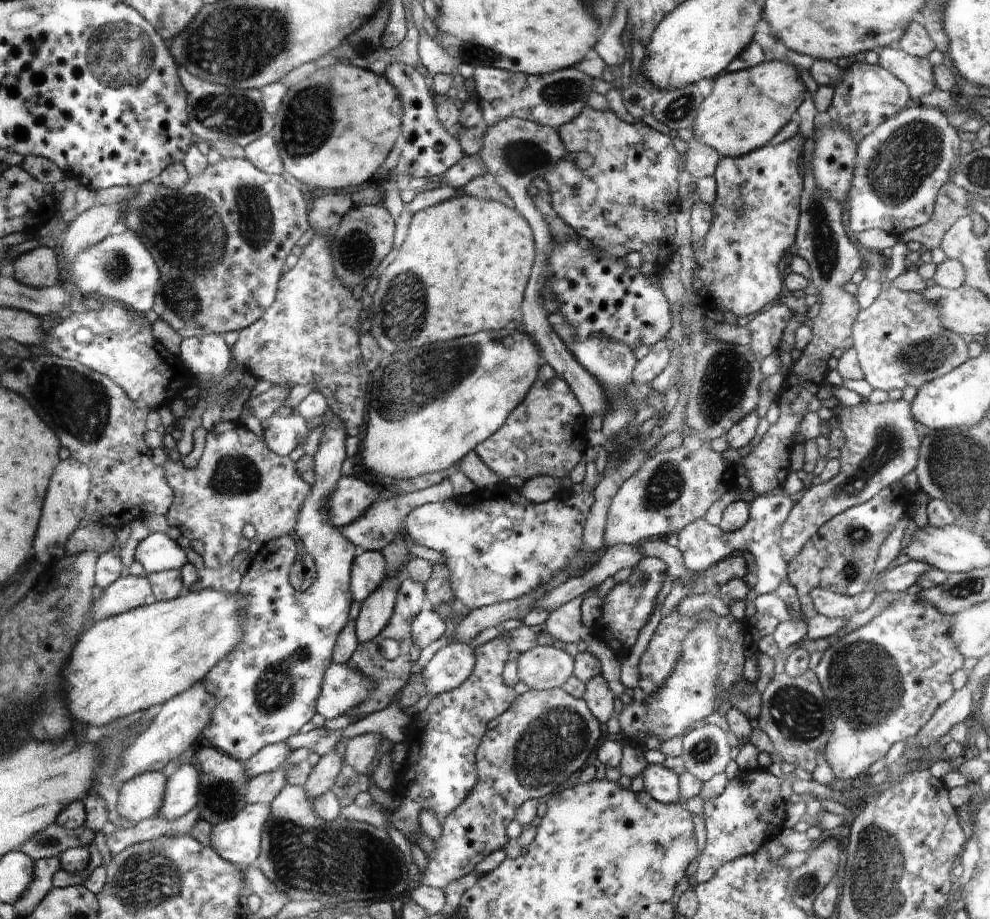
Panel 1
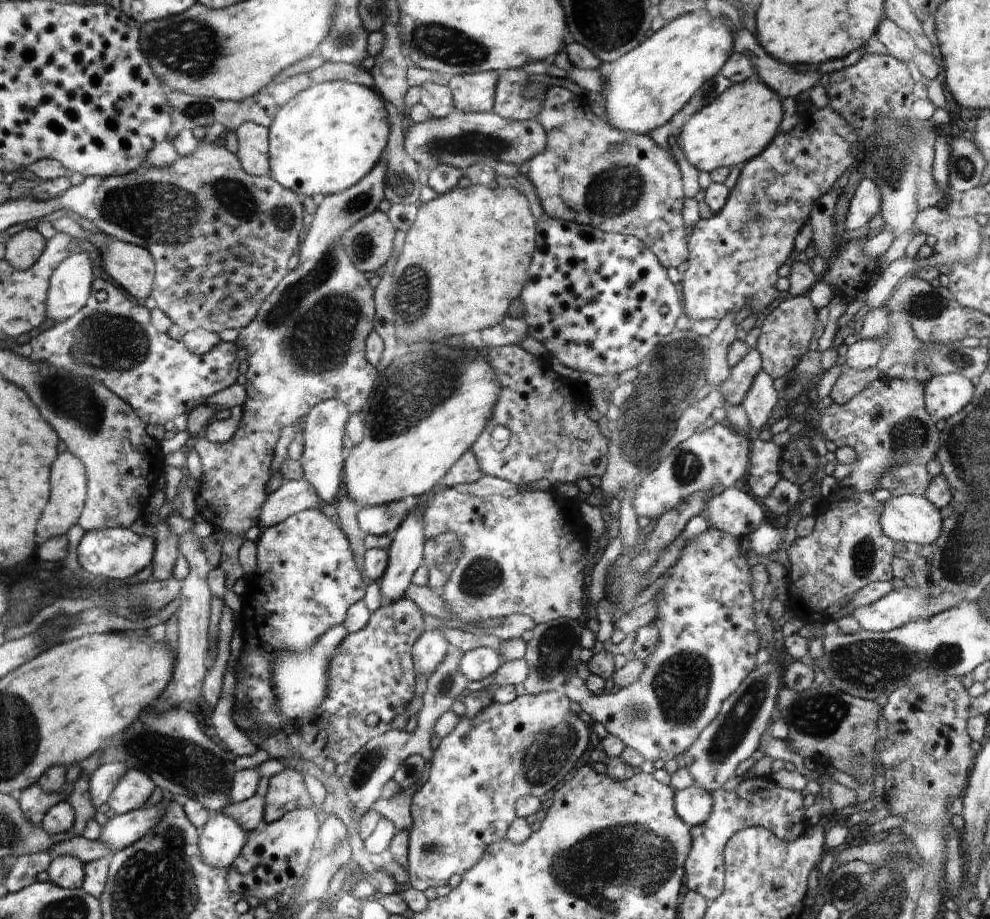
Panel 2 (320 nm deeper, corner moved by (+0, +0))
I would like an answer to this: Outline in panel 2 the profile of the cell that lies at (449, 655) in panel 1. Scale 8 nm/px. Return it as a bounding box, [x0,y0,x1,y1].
[460,647,501,681]

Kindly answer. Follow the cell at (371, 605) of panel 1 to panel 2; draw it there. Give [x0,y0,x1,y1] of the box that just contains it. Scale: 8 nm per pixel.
[379,508,424,602]

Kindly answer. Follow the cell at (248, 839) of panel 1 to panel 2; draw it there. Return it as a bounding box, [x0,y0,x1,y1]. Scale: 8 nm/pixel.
[200,812,248,869]

